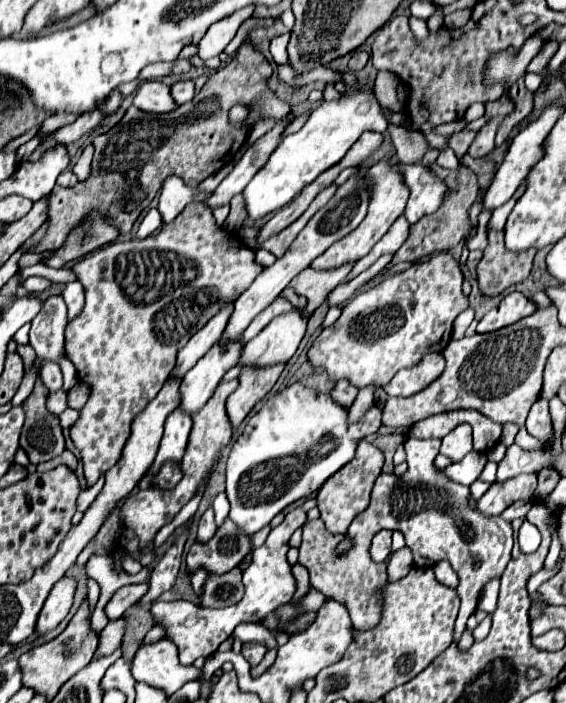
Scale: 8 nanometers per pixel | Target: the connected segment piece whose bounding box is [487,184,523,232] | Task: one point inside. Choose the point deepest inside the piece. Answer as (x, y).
(497, 220)

